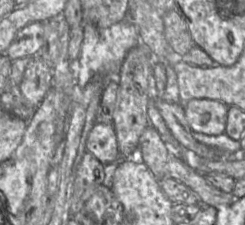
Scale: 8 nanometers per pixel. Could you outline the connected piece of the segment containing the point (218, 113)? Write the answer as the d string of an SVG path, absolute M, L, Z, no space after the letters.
M192 99L183 103L186 120L193 132L220 135L225 132L228 107L211 99Z

